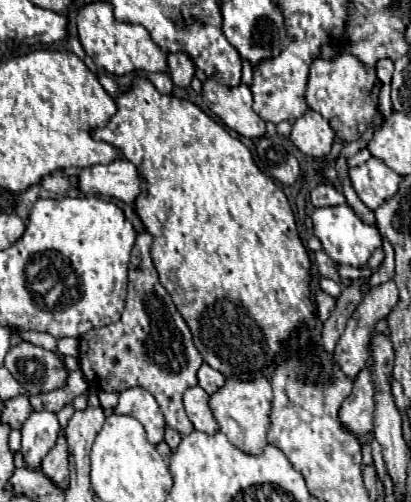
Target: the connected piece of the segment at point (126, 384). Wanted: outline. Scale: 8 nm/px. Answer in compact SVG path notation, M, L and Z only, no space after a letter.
M138 233L128 265L128 297L118 323L90 329L80 337L80 369L86 381L100 391L120 393L130 387L142 387L154 395L164 413L166 425L182 435L194 431L186 417L182 395L188 387L198 385L196 371L202 357L192 343L192 333L176 309L170 293L160 285L158 273L150 259L150 233Z

